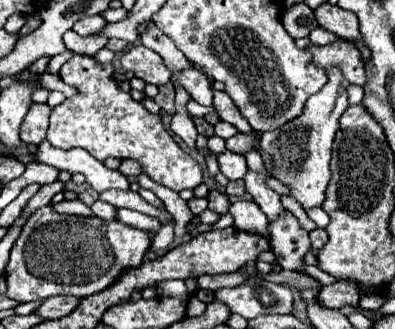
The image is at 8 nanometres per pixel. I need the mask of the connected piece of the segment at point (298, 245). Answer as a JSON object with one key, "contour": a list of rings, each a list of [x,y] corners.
{"contour":[[[287,214],[287,218],[271,222],[269,236],[271,236],[271,250],[277,256],[277,262],[285,270],[301,272],[303,256],[311,250],[311,242],[309,234],[299,226],[297,218],[293,214]]]}

